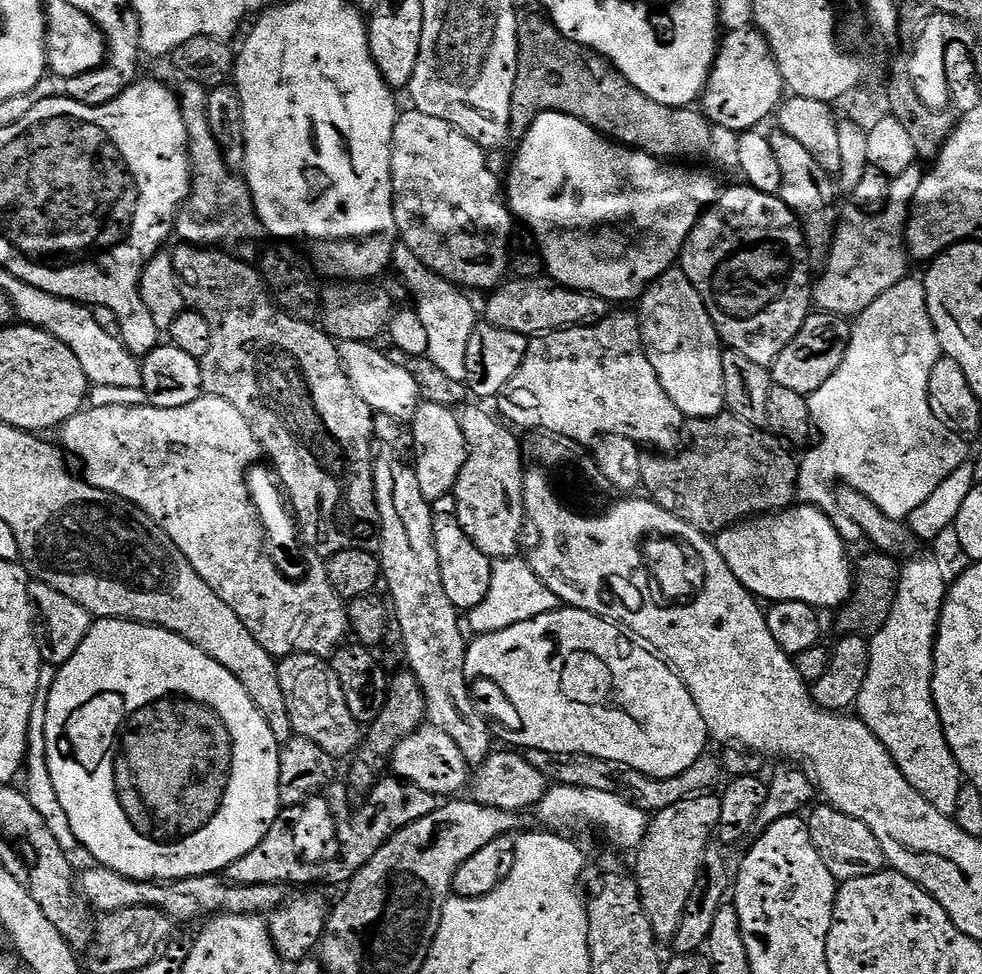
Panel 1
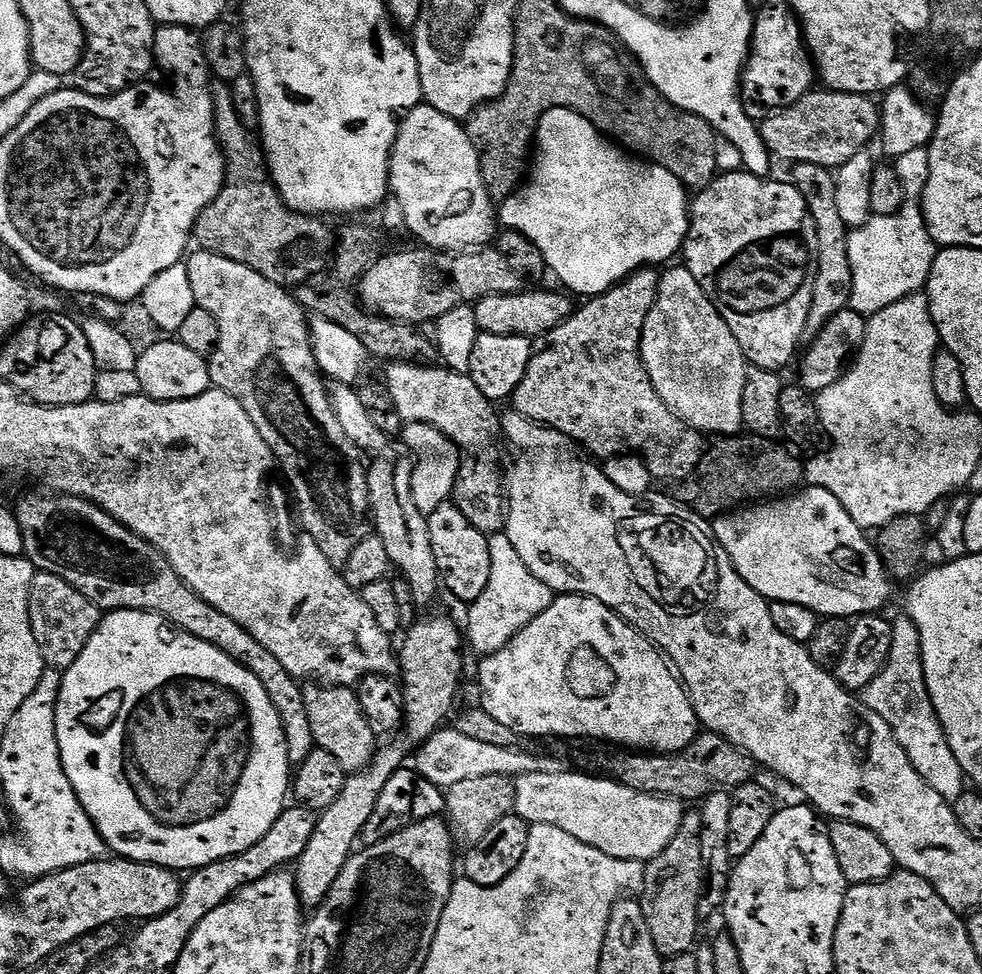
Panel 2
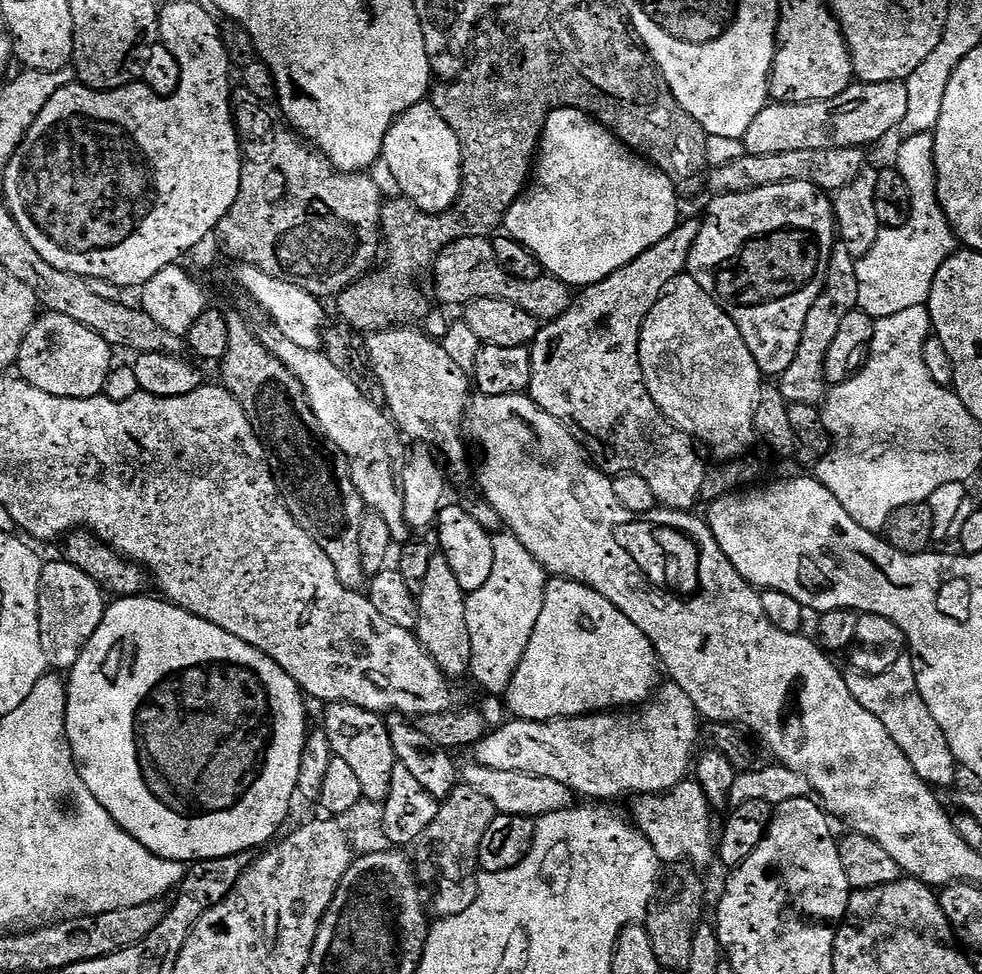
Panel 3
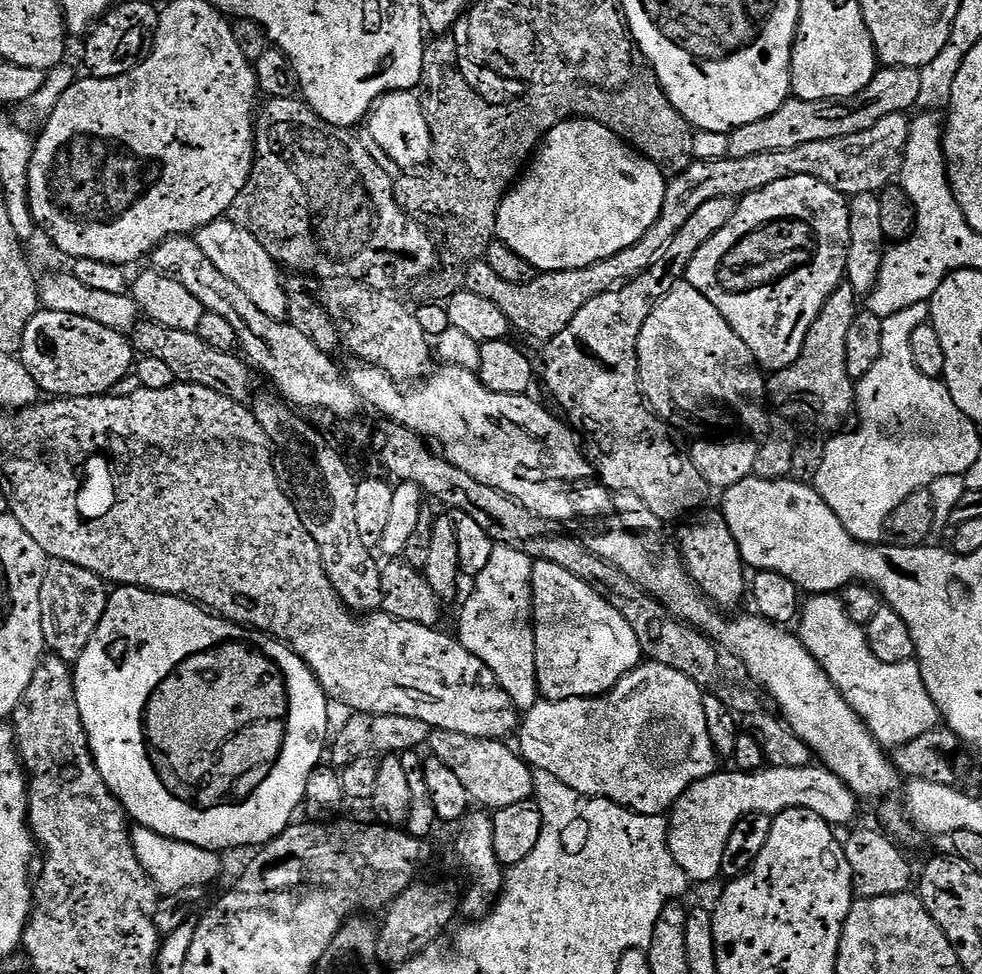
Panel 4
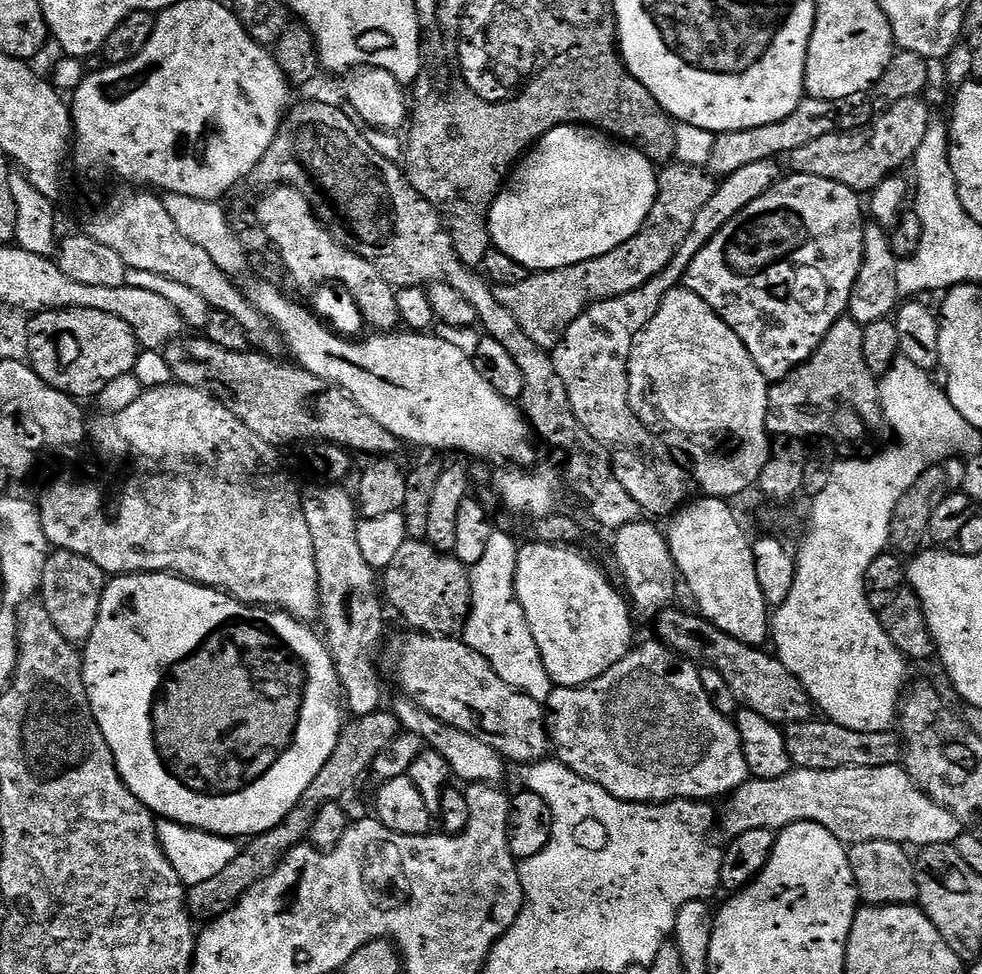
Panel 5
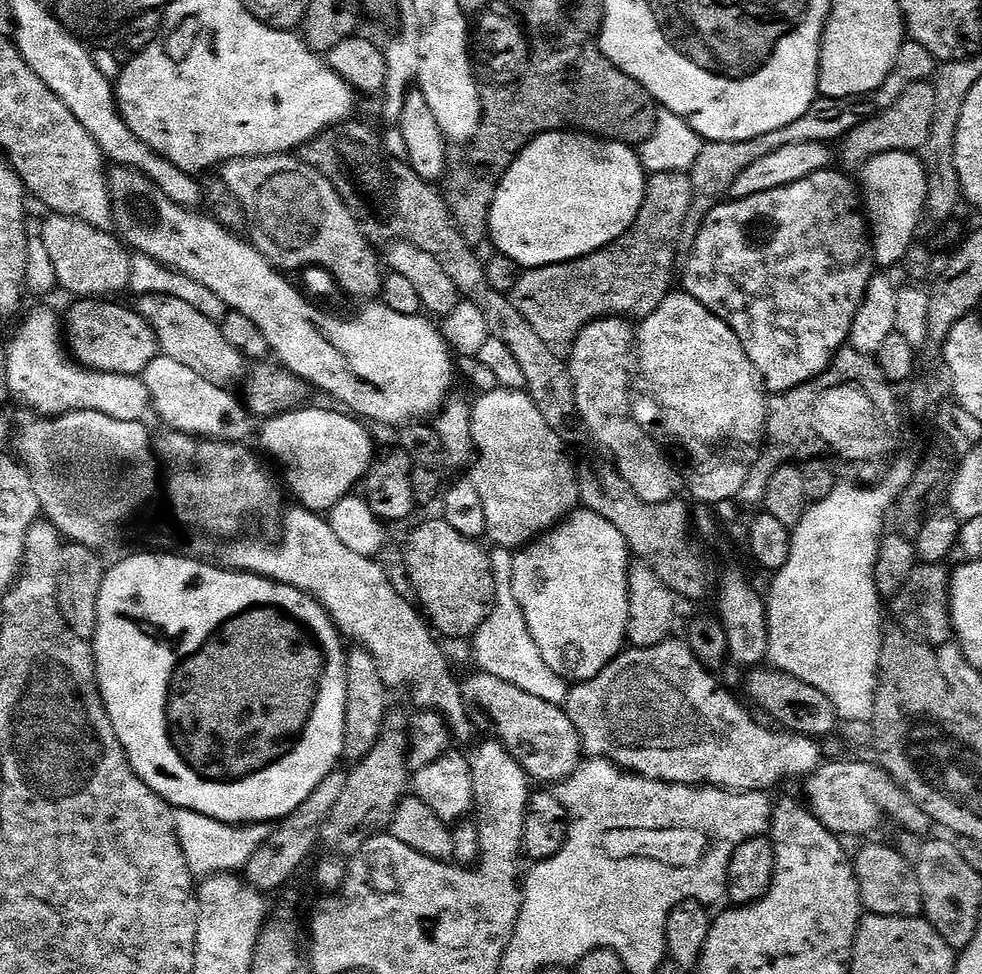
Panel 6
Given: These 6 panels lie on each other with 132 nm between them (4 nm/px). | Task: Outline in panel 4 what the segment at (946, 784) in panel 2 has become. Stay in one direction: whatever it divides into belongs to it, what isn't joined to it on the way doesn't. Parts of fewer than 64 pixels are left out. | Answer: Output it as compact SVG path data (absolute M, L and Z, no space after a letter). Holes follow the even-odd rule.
M816 594L812 600L803 605L798 617L798 635L800 641L810 650L810 654L820 665L822 670L838 686L838 690L846 698L846 702L852 709L864 719L864 725L872 731L879 744L885 749L891 750L902 746L906 742L914 742L914 738L922 738L922 734L933 732L941 723L942 717L939 710L934 706L934 698L926 690L926 682L922 682L920 665L916 660L902 662L901 664L891 664L890 662L880 662L874 655L874 650L870 648L868 633L861 625L852 621L850 614L844 608L843 599L836 594Z

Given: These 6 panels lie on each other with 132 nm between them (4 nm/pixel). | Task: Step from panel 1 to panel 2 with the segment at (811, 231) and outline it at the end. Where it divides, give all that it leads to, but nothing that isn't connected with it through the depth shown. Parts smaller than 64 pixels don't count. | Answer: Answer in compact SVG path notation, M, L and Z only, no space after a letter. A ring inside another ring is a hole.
M813 164L791 165L791 183L806 198L810 214L814 218L816 237L818 238L818 274L814 278L814 298L806 322L806 333L809 337L817 336L834 318L834 314L845 311L852 303L852 283L854 274L850 270L850 250L848 249L849 229L838 215L836 197L836 178L829 169Z

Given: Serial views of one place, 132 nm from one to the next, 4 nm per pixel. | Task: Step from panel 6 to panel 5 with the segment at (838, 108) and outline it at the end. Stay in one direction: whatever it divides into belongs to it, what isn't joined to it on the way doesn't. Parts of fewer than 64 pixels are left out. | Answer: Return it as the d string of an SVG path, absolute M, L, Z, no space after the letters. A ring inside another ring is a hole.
M805 98L799 106L786 118L778 122L770 122L770 126L754 126L750 130L734 130L719 133L714 142L714 151L710 153L707 169L717 178L734 174L734 170L742 170L742 166L750 166L754 162L776 160L787 157L789 152L798 150L798 146L807 146L809 142L818 142L826 134L837 131L836 112L833 101Z

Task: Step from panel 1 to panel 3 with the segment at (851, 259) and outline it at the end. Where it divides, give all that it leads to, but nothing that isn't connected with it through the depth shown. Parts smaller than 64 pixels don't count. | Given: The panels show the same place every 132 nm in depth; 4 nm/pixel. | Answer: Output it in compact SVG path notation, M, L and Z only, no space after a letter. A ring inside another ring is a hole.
M933 133L905 136L896 148L894 167L906 178L912 191L912 217L901 228L881 228L878 242L870 254L856 261L858 270L858 308L873 320L890 318L910 306L927 305L928 295L934 286L934 274L958 251L958 241L942 206L938 202L936 185L936 159Z

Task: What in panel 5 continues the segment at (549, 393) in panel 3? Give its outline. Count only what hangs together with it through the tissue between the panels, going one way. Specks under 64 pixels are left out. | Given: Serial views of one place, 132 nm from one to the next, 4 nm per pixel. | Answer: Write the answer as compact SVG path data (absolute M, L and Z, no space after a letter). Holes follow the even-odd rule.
M763 160L742 166L742 170L734 170L734 174L723 177L717 183L714 198L710 198L710 202L698 210L698 218L694 218L694 226L690 226L686 242L678 246L666 270L650 278L646 286L630 290L630 294L592 304L568 327L560 345L551 349L554 370L558 378L562 378L562 386L566 386L576 423L582 425L612 457L612 473L618 482L622 482L626 494L638 502L641 513L671 517L693 499L694 481L691 471L668 453L666 445L656 444L651 430L636 417L632 409L633 397L628 391L628 359L632 353L632 343L650 322L650 318L658 314L662 298L666 298L670 290L681 287L698 250L702 250L702 246L706 246L710 238L714 238L714 234L726 226L726 222L746 210L750 202L758 202L762 194L769 192L779 182L782 171L778 165L776 160Z

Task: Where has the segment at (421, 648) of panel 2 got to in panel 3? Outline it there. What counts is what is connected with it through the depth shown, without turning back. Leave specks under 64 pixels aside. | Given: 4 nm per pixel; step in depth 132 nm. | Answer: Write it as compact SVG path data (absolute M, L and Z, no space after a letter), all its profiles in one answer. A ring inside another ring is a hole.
M433 554L430 558L430 566L427 567L426 579L423 583L422 594L418 597L418 626L416 627L416 637L420 639L420 644L434 658L434 662L450 678L456 676L467 677L472 670L472 651L470 650L470 629L466 627L466 602L468 597L462 590L462 585L458 582L458 577L454 575L454 570L450 570L450 562L444 556Z

